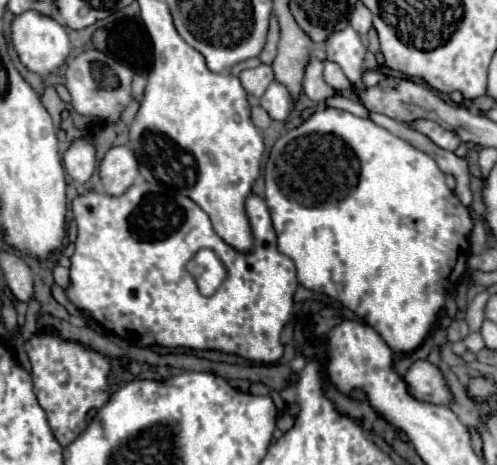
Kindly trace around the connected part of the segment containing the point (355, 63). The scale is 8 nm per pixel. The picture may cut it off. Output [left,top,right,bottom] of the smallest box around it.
[323,24,367,88]

